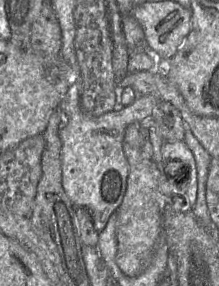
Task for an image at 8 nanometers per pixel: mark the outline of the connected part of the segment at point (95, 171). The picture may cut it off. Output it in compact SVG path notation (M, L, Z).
M73 81L60 104L64 117L59 130L62 184L70 201L75 207L88 211L95 230L100 232L122 202L126 190L128 163L122 147L125 129L132 123L151 117L158 99L152 95L138 95L131 104L117 106L100 116L85 112L80 100L76 81Z

